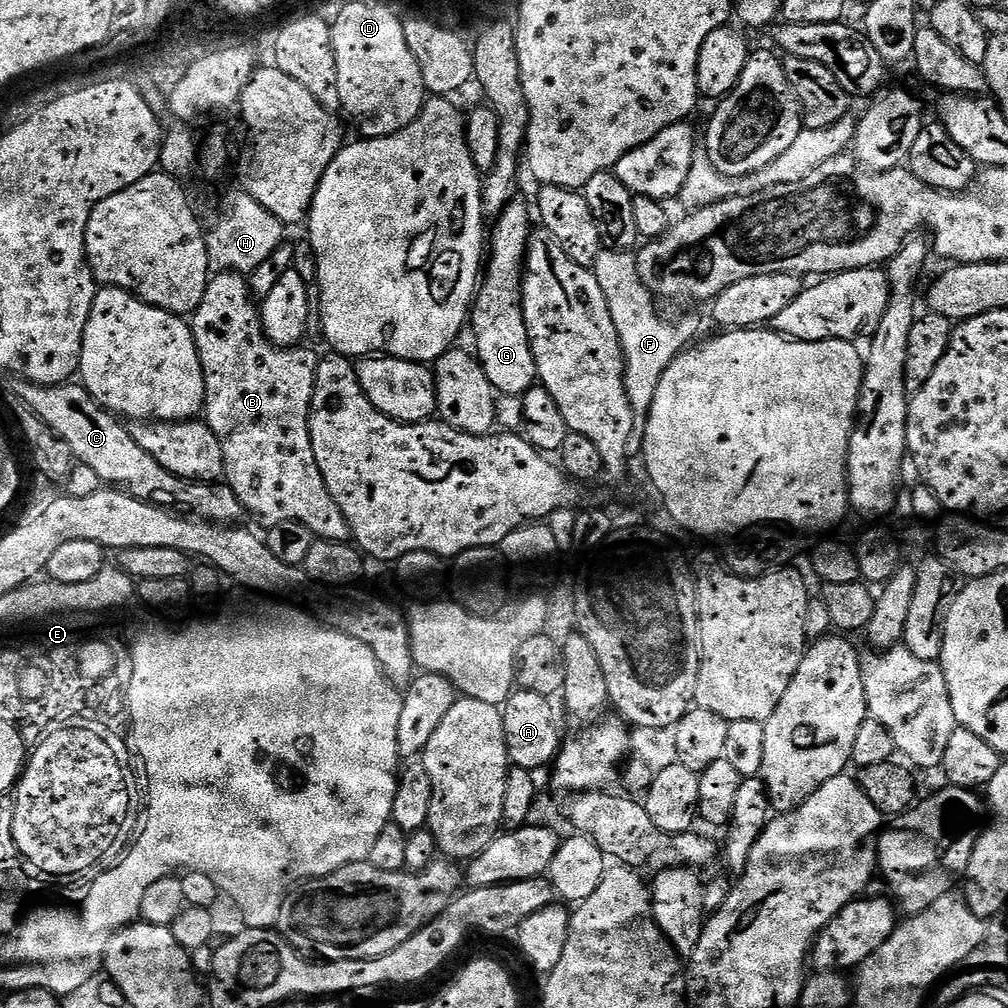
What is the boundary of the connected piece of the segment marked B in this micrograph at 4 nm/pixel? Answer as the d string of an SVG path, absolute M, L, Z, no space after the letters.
M236 271L217 272L209 279L208 285L206 286L206 294L202 294L202 302L190 316L192 337L196 343L200 366L204 375L202 420L210 430L214 430L214 434L218 438L218 442L222 448L222 458L224 459L223 479L226 481L228 488L234 490L234 494L238 498L240 505L243 506L245 513L251 514L253 512L254 515L268 520L267 522L297 520L298 522L302 522L302 526L306 526L311 530L313 537L321 540L347 541L350 536L348 523L338 506L338 502L334 502L330 490L326 490L326 482L318 470L318 462L314 458L314 446L310 442L308 415L310 414L312 395L314 394L314 378L316 377L316 362L318 359L317 353L312 353L310 349L304 348L305 346L279 348L277 344L271 344L264 337L264 327L260 325L259 307L255 303L252 305L252 303L254 303L254 297L248 291L247 279L241 273Z

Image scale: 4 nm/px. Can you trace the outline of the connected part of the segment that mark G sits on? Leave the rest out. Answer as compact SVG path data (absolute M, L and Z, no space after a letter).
M513 198L495 217L493 224L496 225L490 228L486 267L470 309L470 328L472 324L472 336L476 339L474 355L499 395L523 397L538 380L522 303L524 258L528 254L528 239L534 231L534 220L532 224L528 208L520 198Z

